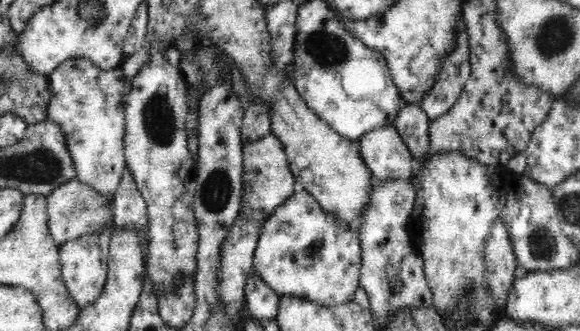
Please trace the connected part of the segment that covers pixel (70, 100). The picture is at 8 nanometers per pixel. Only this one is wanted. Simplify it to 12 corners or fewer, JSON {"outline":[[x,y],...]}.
{"outline":[[121,66],[50,72],[48,119],[76,178],[112,203],[126,168]]}

